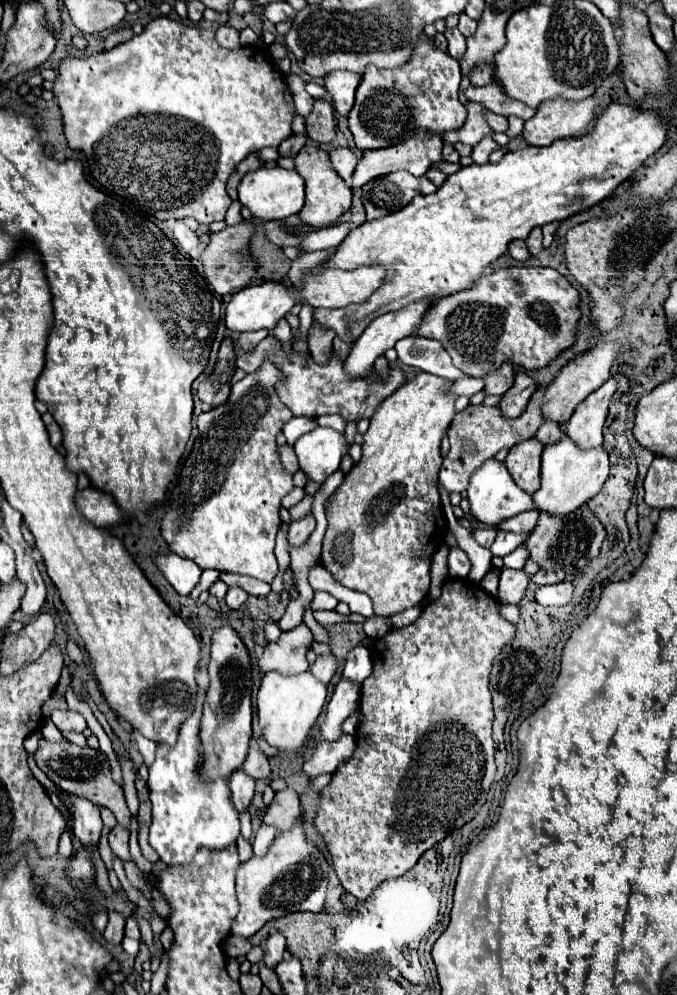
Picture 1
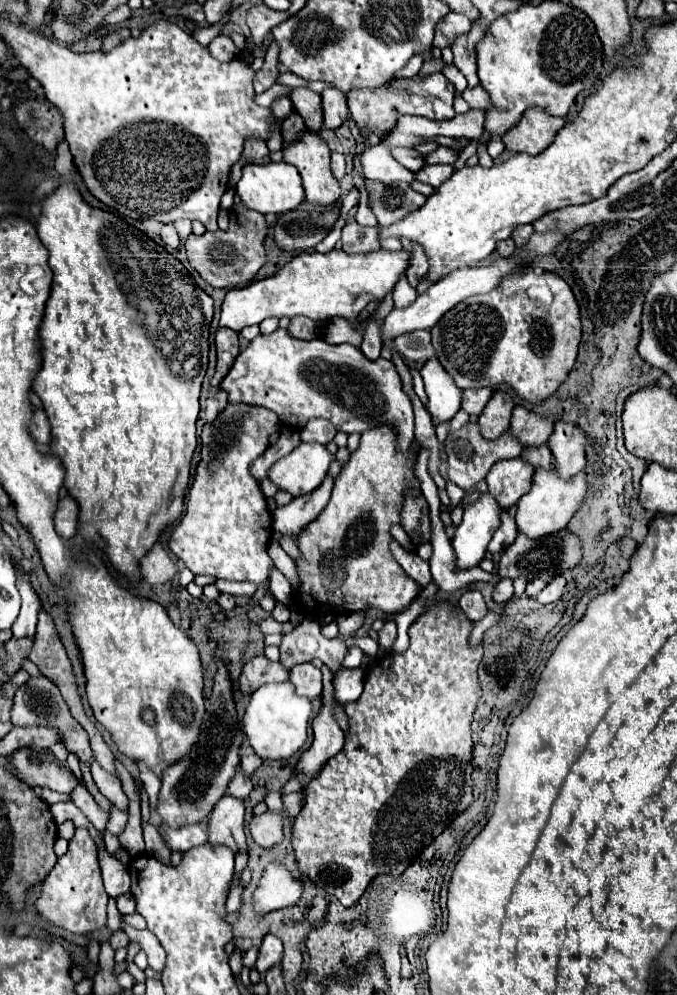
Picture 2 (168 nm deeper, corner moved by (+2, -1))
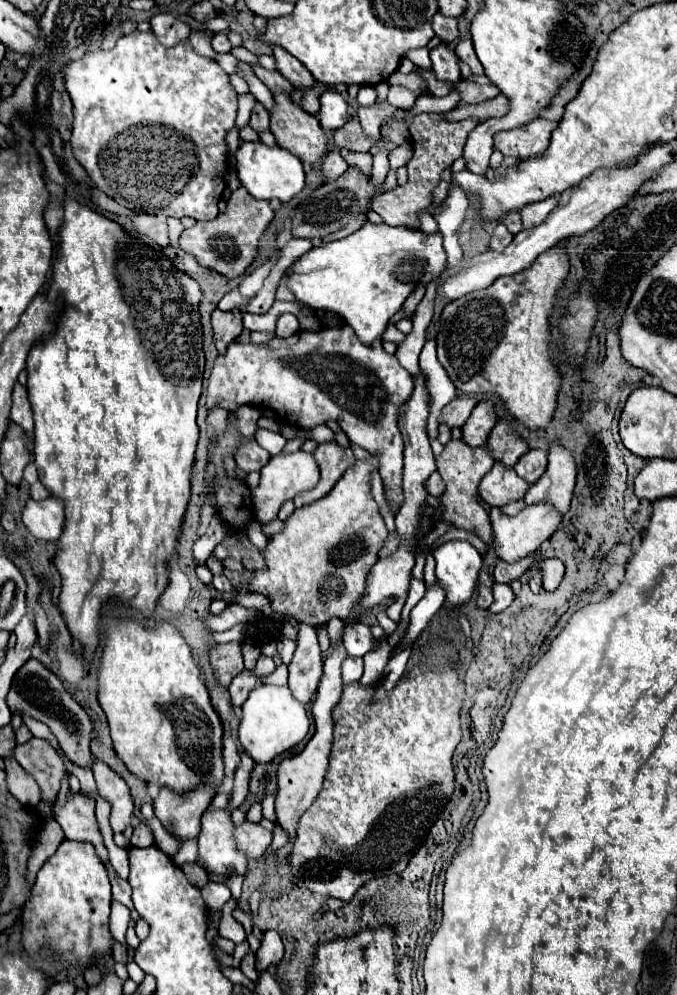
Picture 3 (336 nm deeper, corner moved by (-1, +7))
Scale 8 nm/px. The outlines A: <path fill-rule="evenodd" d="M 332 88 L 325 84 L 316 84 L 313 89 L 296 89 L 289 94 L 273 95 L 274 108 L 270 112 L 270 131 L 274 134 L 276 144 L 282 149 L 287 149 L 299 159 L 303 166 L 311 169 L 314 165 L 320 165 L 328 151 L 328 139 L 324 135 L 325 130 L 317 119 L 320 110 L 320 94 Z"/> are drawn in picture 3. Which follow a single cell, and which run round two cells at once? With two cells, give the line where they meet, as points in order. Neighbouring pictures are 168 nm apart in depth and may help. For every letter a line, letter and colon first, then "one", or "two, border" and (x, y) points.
A: two, border (289, 93), (290, 99), (295, 104), (309, 114), (316, 116)

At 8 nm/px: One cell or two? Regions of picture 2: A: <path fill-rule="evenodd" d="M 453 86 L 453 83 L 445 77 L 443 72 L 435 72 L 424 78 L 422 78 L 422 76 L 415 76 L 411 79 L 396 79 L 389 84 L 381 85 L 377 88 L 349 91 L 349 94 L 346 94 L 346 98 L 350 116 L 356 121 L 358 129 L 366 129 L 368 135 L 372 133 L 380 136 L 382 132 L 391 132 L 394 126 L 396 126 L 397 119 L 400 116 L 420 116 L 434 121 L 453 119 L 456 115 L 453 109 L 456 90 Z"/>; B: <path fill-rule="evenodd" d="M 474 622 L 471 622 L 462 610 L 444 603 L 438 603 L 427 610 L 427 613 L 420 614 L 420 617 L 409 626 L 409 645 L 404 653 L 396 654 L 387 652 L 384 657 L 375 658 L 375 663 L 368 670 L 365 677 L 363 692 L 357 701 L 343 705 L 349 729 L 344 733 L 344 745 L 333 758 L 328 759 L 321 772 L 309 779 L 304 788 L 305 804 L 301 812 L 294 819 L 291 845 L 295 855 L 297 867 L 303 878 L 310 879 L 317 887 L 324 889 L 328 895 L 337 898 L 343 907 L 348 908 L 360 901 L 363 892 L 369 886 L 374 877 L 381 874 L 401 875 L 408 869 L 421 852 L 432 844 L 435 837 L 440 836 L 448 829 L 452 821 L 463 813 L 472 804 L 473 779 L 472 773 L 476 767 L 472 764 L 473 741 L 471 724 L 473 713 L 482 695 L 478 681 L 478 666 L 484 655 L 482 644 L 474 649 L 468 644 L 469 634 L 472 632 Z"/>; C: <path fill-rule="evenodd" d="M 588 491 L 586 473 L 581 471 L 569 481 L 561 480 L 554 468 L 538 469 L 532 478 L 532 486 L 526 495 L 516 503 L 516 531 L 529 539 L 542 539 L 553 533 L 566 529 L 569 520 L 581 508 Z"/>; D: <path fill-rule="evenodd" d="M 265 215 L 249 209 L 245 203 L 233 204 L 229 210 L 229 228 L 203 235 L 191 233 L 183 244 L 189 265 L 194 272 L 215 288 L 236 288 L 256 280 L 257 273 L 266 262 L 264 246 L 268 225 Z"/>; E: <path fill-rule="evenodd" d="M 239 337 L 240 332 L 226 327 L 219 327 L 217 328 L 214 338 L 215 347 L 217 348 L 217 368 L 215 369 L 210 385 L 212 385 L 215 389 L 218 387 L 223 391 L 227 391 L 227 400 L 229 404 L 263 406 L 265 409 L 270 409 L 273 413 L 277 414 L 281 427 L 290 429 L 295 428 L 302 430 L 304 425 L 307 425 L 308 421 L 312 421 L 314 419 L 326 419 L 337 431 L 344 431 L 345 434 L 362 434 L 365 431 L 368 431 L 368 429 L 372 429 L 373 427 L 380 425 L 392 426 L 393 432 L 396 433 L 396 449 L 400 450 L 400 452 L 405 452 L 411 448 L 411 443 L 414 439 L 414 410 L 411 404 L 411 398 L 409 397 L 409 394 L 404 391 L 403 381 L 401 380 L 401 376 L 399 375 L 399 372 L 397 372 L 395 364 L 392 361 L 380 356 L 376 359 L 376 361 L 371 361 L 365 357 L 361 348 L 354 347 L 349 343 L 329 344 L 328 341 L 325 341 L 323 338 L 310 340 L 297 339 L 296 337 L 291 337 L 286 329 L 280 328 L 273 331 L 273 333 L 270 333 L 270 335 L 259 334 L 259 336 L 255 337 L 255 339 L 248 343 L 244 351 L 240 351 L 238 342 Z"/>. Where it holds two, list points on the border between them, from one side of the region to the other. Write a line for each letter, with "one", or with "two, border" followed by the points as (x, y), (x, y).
A: one
B: one
C: one
D: one
E: two, border (240, 351), (234, 357), (234, 361), (218, 386)

